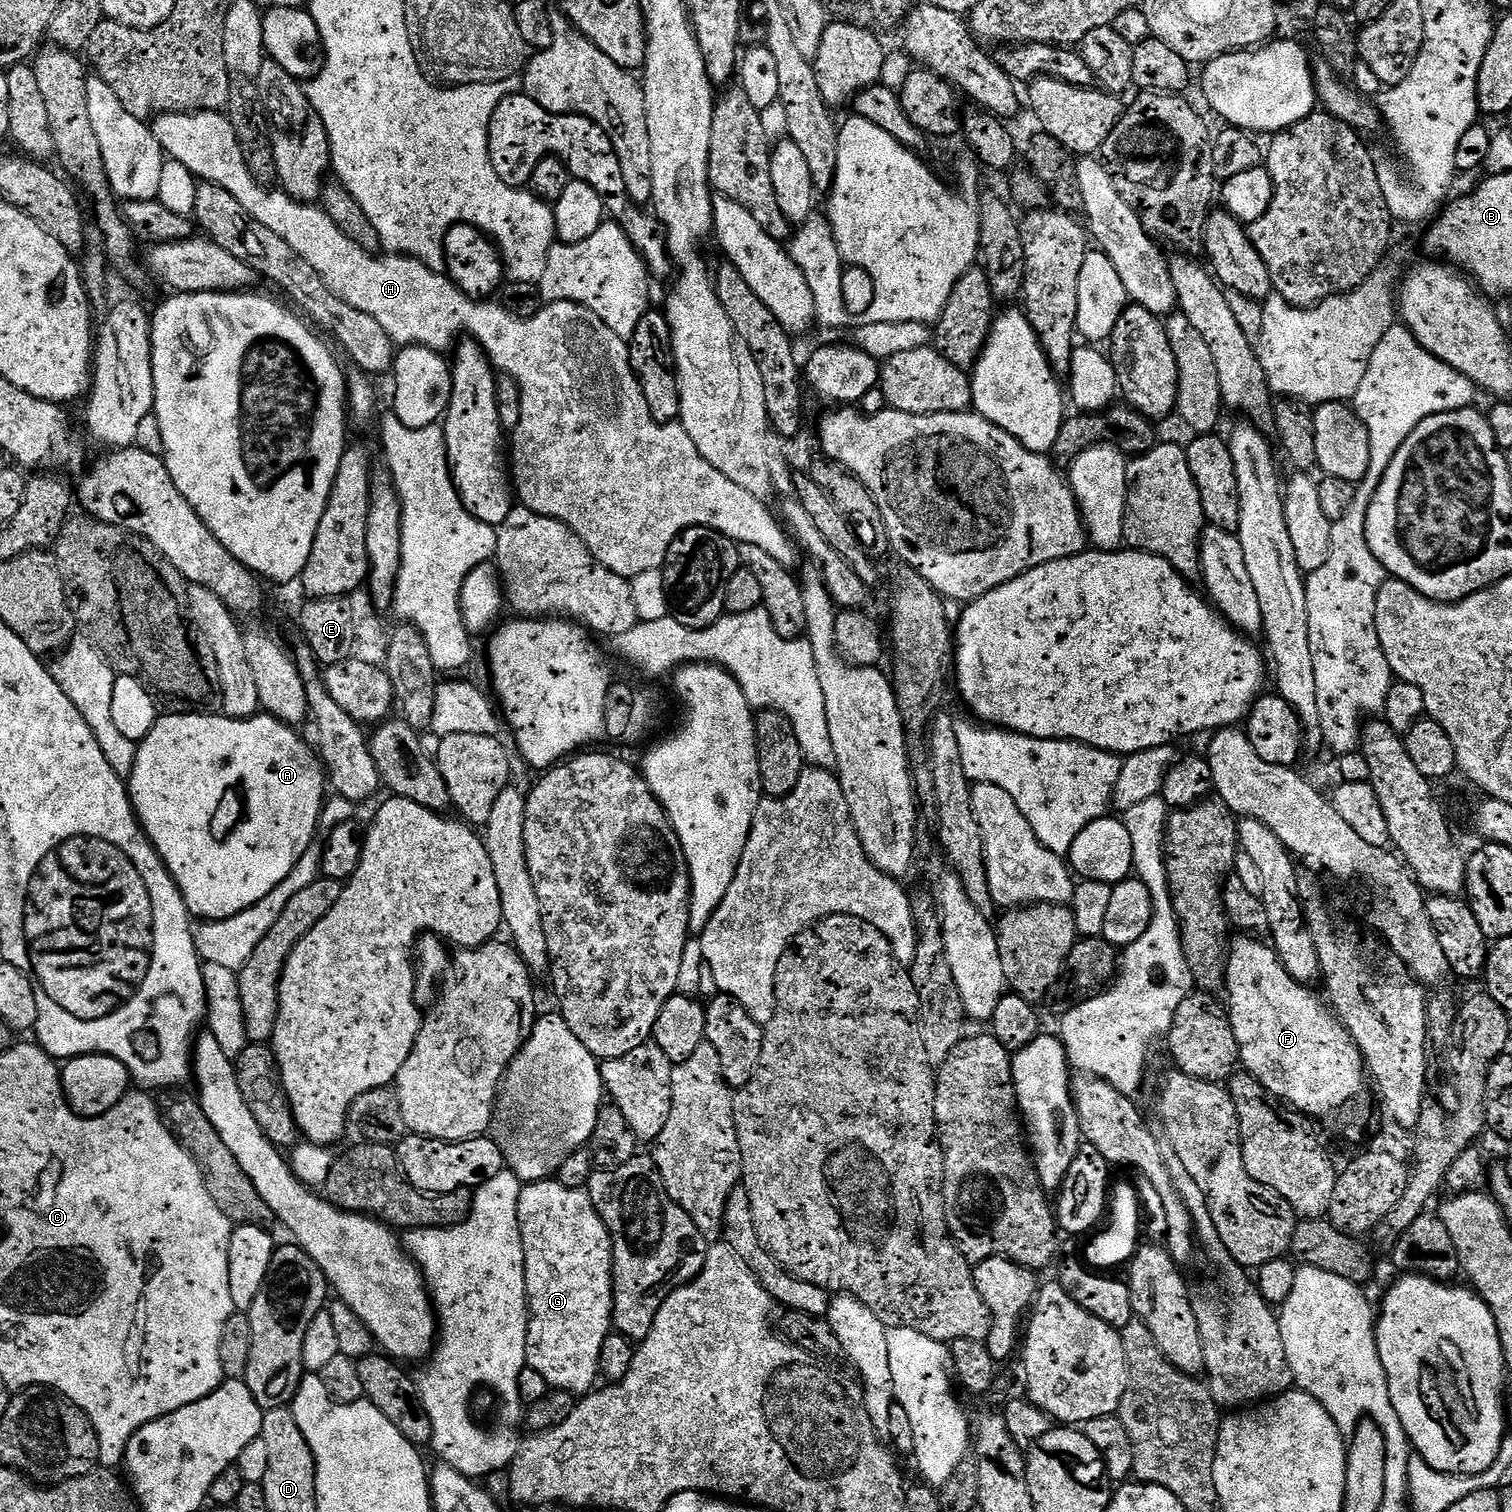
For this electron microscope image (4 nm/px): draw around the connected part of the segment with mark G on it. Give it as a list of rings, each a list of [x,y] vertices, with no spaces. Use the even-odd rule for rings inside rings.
[[[559,1179],[538,1180],[535,1184],[524,1184],[518,1202],[518,1222],[521,1226],[522,1246],[525,1248],[525,1286],[528,1295],[528,1337],[526,1338],[527,1367],[536,1371],[552,1390],[584,1394],[593,1389],[598,1381],[602,1342],[606,1342],[612,1326],[612,1235],[592,1203],[592,1197],[581,1189],[568,1189]]]

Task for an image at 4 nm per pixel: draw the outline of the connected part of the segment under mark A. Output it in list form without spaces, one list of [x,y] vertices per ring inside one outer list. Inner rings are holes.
[[[217,714],[217,716],[161,715],[148,737],[139,745],[136,765],[130,779],[131,787],[134,789],[130,796],[132,806],[136,809],[137,817],[144,831],[148,833],[156,852],[163,860],[165,868],[171,874],[181,898],[184,899],[189,917],[200,922],[225,920],[262,902],[262,898],[266,898],[266,894],[270,894],[270,890],[278,886],[278,882],[282,882],[282,878],[286,878],[290,870],[294,870],[298,858],[302,858],[305,850],[317,839],[320,810],[324,807],[326,799],[325,767],[319,755],[314,751],[313,745],[311,743],[308,745],[296,732],[299,731],[295,727],[284,724],[267,714],[249,716],[247,720],[232,720],[223,714]]]

